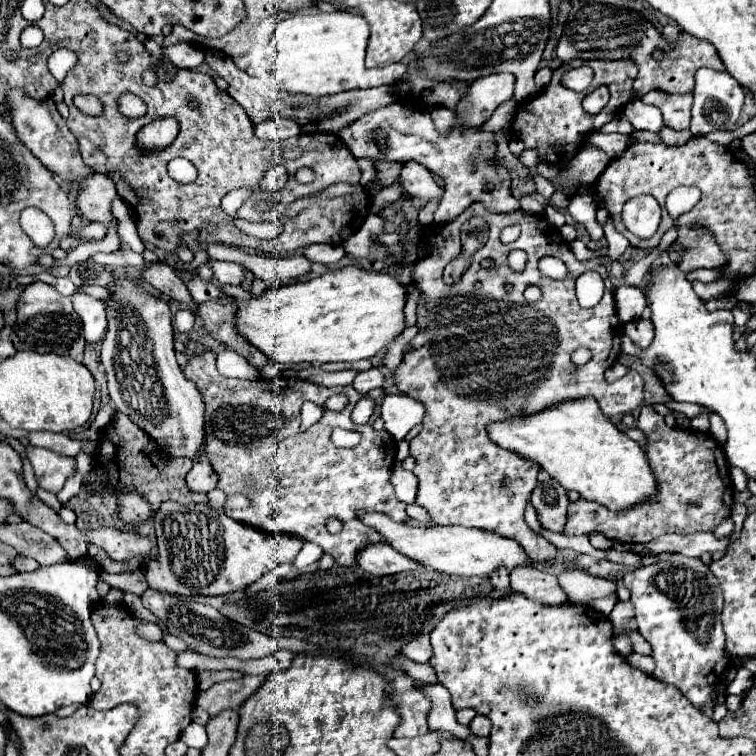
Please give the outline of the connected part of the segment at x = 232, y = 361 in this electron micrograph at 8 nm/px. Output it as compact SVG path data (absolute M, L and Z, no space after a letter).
M233 350L217 352L217 368L227 378L243 378L243 380L257 380L261 374L239 354Z

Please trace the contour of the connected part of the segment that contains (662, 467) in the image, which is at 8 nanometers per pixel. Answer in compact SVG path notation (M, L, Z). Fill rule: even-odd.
M651 406L641 408L639 424L635 426L645 434L647 442L641 448L653 470L659 496L619 512L609 512L597 502L579 498L569 504L565 534L601 532L609 540L621 544L647 544L665 532L687 536L699 530L715 530L715 526L731 516L733 484L729 478L729 464L721 444L709 432L701 434L691 428L669 428L663 416Z

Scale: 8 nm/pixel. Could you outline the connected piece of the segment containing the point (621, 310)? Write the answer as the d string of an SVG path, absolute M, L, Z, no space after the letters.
M619 286L615 290L615 306L617 306L617 316L623 324L637 320L641 316L641 312L647 306L645 294L641 288L633 288L633 286Z

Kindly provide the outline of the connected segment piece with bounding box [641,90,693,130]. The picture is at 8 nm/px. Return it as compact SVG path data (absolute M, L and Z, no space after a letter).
M653 90L641 98L645 104L653 104L663 112L663 122L665 126L673 130L687 130L691 122L691 102L693 96L673 96L663 90Z

